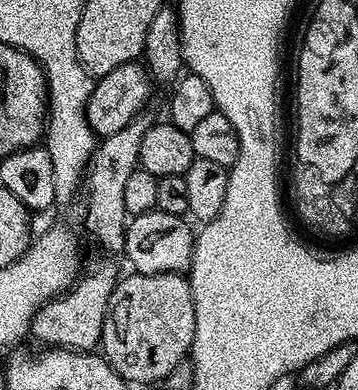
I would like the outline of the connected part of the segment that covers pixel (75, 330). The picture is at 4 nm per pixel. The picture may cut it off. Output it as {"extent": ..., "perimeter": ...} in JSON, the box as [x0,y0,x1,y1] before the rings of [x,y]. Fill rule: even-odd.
{"extent":[31,260,119,352],"perimeter":[[[97,260],[94,264],[86,263],[83,271],[80,273],[79,279],[74,283],[73,287],[62,292],[53,300],[48,300],[45,305],[35,314],[31,325],[32,339],[37,339],[41,346],[51,348],[68,348],[79,352],[87,352],[96,349],[101,342],[101,331],[103,330],[103,322],[105,315],[109,309],[109,299],[117,286],[119,279],[119,271],[109,260]]]}

